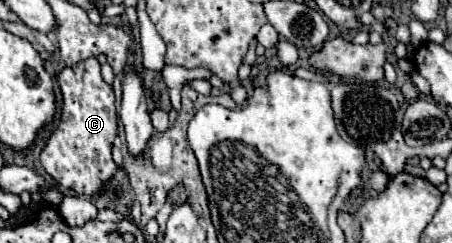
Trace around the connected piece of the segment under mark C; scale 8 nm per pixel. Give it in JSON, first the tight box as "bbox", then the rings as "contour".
{"bbox":[40,57,118,195],"contour":[[[90,57],[74,67],[66,67],[58,77],[58,85],[64,97],[62,119],[58,129],[50,135],[46,147],[42,149],[40,161],[46,173],[54,177],[62,187],[86,195],[100,193],[118,169],[110,153],[112,141],[118,133],[112,85],[104,83],[96,57]]]}

